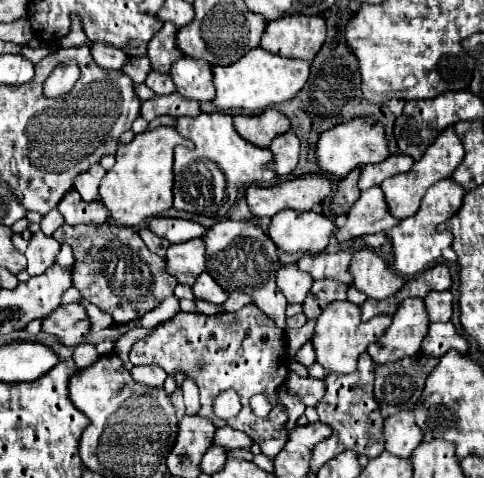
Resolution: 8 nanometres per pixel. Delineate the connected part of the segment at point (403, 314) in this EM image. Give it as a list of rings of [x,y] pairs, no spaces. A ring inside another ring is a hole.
[[[407,297],[389,325],[387,333],[367,349],[375,363],[391,363],[403,357],[413,357],[419,353],[421,343],[429,329],[427,307],[423,307],[423,299]]]

